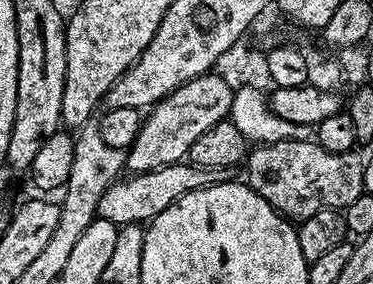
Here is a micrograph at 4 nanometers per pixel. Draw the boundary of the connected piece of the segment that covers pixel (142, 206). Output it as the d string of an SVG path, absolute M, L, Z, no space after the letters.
M187 161L171 163L153 171L143 171L140 175L129 174L127 177L117 179L106 189L106 193L102 193L102 201L98 201L96 214L99 218L117 225L125 223L144 225L154 217L158 217L158 213L162 213L162 209L166 209L186 193L203 187L212 187L215 183L229 182L233 175L233 168L230 167L210 169L209 167L197 167L195 163Z

